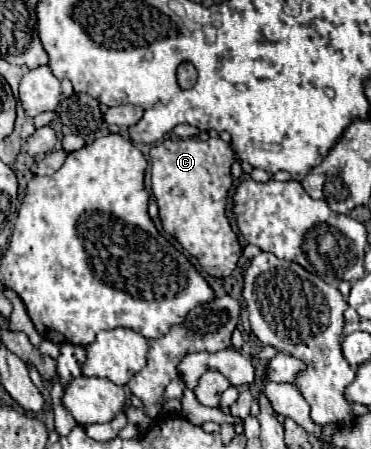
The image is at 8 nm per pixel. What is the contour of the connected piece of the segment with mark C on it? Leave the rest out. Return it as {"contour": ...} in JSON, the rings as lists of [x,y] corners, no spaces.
{"contour":[[[218,136],[208,140],[164,138],[150,150],[151,192],[160,210],[162,228],[200,262],[204,272],[216,278],[230,276],[242,256],[238,238],[224,212],[232,186],[232,162],[232,146]]]}

